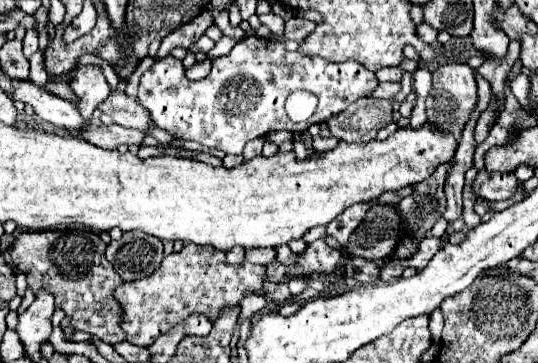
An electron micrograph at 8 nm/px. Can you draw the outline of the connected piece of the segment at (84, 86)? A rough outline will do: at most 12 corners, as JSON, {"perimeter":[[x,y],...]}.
{"perimeter":[[79,66],[71,88],[81,116],[91,116],[111,92],[103,68]]}

